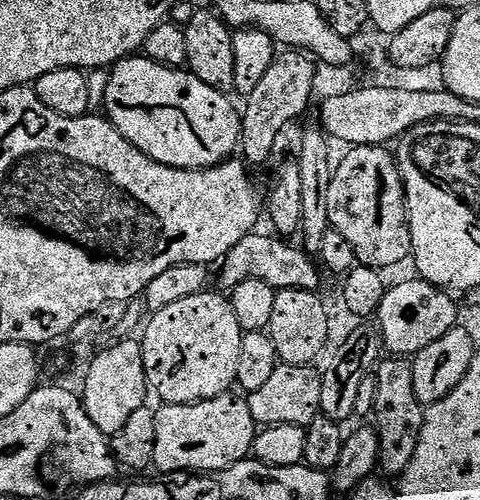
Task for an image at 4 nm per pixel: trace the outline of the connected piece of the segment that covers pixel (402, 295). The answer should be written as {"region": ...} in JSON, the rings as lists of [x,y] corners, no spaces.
{"region":[[[421,277],[406,279],[387,290],[380,301],[376,316],[377,330],[382,336],[385,350],[394,357],[413,357],[420,354],[432,341],[440,341],[444,333],[459,326],[455,296],[443,288],[434,287]]]}

